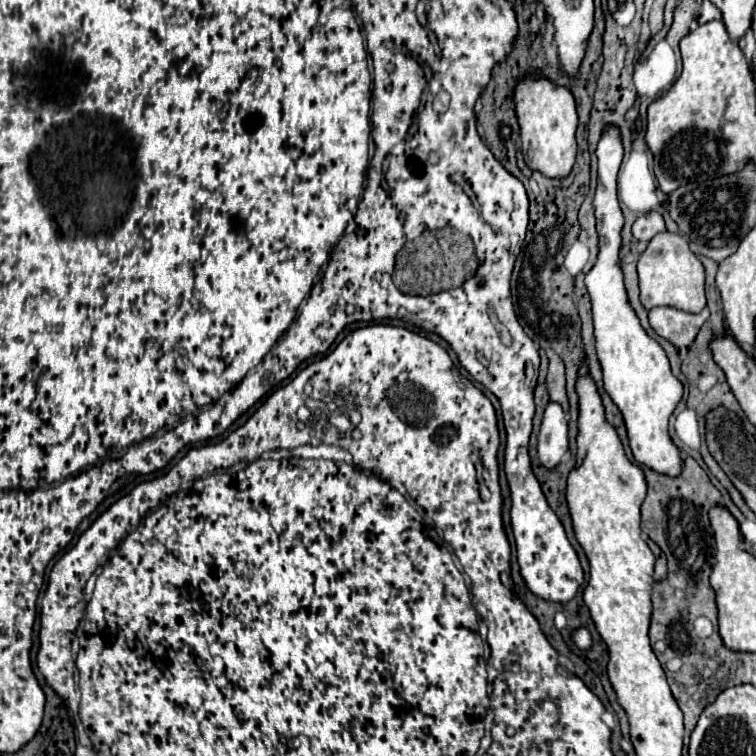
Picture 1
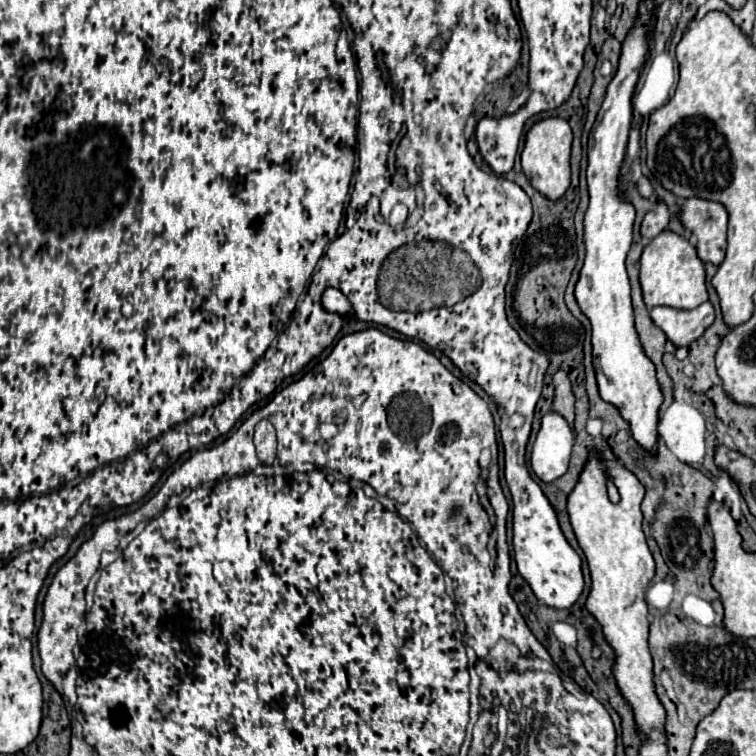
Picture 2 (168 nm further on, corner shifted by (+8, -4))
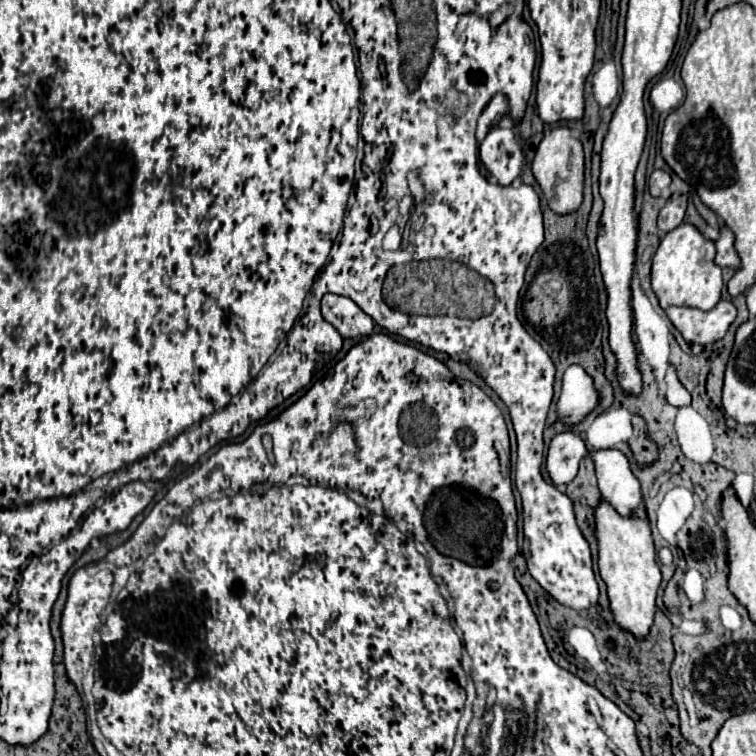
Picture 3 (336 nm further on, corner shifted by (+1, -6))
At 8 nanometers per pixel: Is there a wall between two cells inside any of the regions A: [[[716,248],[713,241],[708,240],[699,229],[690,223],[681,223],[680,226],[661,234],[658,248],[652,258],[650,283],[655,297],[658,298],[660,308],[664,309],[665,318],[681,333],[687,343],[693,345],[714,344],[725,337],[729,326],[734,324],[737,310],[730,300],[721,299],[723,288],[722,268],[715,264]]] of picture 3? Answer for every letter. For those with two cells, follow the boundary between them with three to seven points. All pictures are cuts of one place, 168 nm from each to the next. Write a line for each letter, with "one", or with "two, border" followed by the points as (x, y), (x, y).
A: two, border (720, 298), (713, 307), (707, 310), (678, 305), (669, 305), (664, 309)

